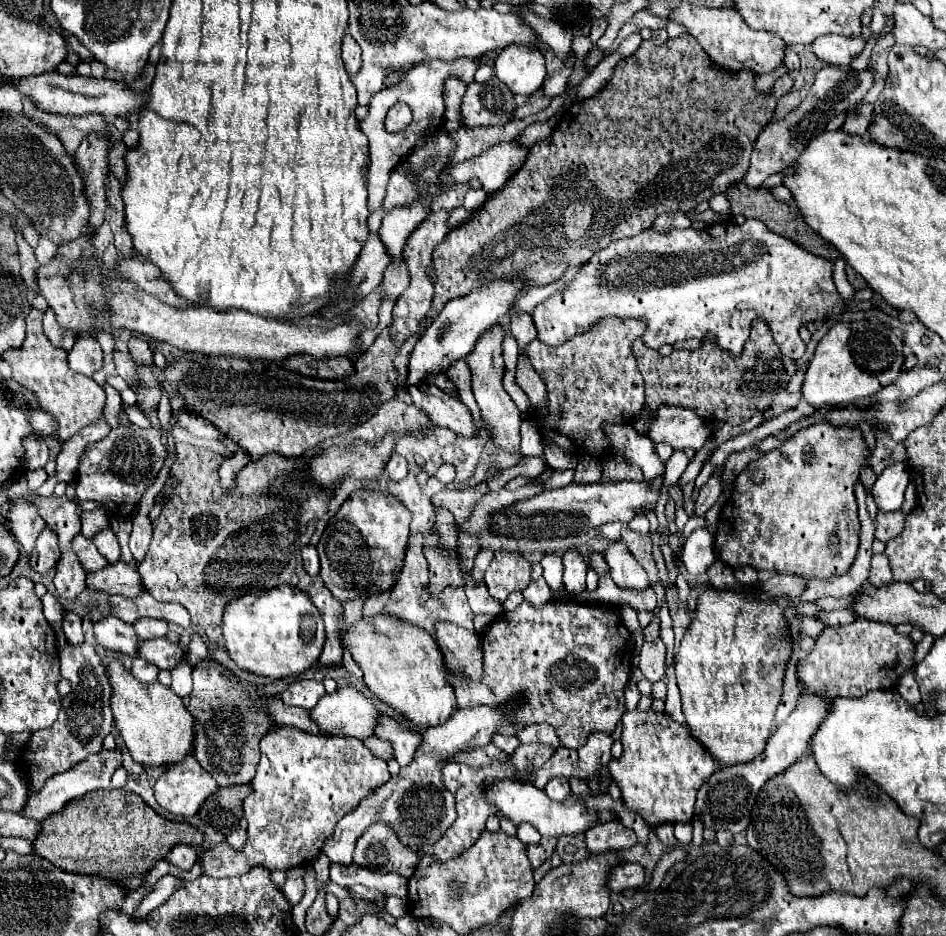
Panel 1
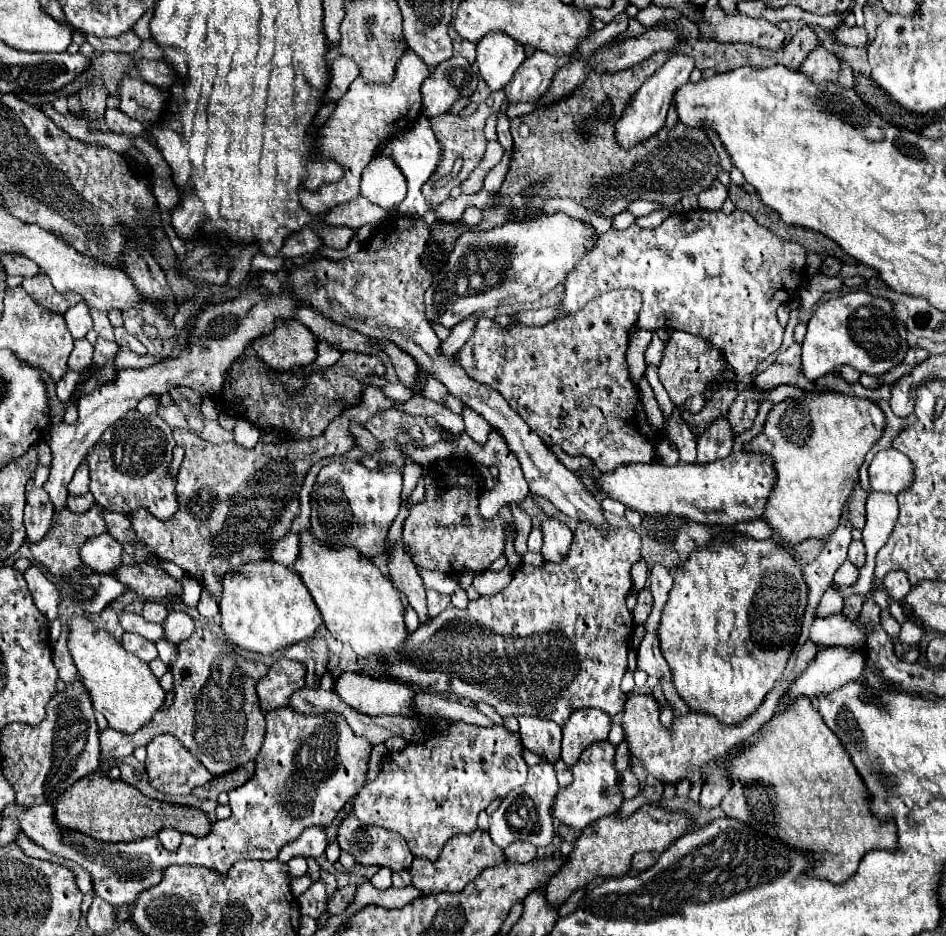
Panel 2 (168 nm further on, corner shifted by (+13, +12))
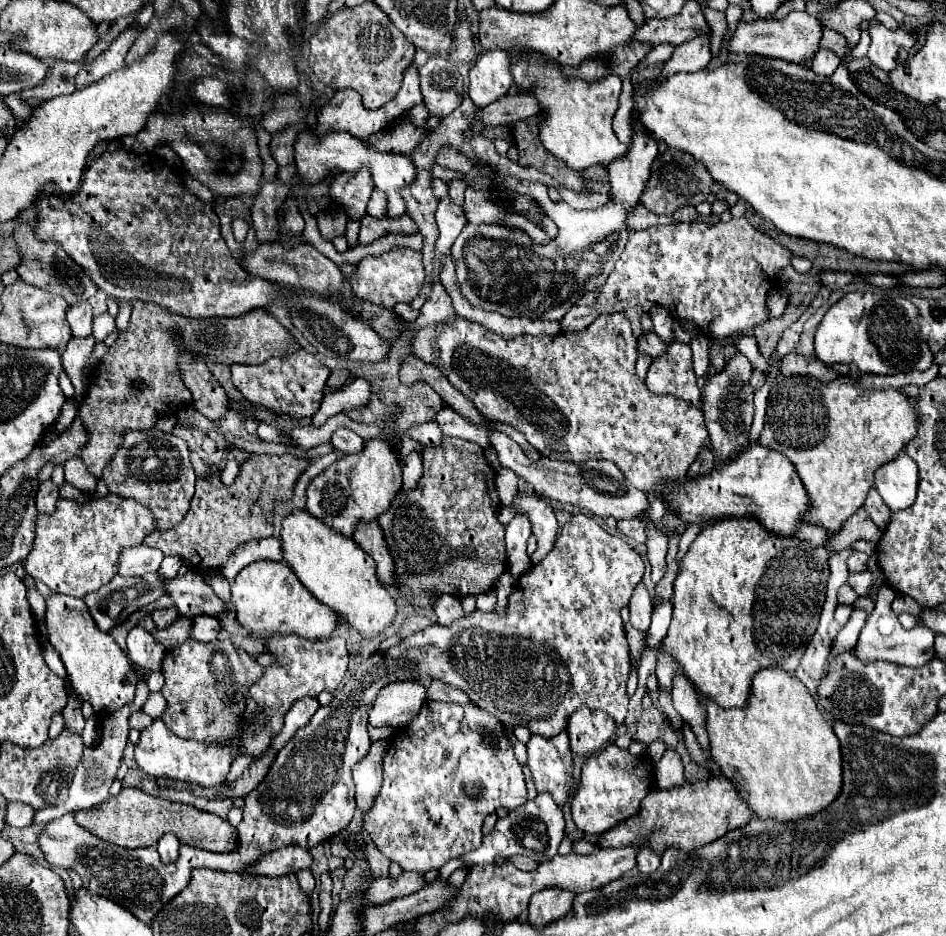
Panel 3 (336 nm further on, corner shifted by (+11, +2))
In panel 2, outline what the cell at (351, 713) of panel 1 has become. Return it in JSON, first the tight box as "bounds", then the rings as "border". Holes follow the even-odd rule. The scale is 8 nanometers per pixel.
{"bounds":[333,672,413,716],"border":[[[343,672],[335,678],[333,692],[367,716],[381,716],[381,714],[403,714],[409,716],[413,704],[413,690],[407,686],[393,682],[393,680],[377,680],[367,674],[357,672]]]}

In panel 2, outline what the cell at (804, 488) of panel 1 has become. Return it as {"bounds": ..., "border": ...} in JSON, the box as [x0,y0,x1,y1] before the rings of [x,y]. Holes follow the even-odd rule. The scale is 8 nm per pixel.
{"bounds":[745,392,885,548],"border":[[[819,392],[813,398],[807,396],[801,400],[785,400],[773,406],[763,426],[763,432],[747,442],[745,450],[767,454],[773,458],[777,478],[761,520],[771,526],[771,530],[777,534],[779,544],[783,544],[785,548],[793,548],[801,540],[825,540],[825,536],[835,532],[841,520],[843,504],[859,478],[859,466],[863,464],[865,454],[871,450],[871,446],[881,438],[883,426],[885,416],[873,400],[837,392]]]}

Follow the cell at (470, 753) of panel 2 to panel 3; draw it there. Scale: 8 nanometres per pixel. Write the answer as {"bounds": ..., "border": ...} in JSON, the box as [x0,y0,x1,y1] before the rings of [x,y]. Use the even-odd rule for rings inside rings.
{"bounds":[363,700,525,874],"border":[[[427,700],[423,710],[415,716],[415,722],[411,722],[407,730],[399,730],[391,740],[383,758],[383,786],[373,808],[363,816],[363,828],[389,860],[401,864],[403,870],[425,874],[433,868],[441,868],[451,858],[479,848],[485,816],[501,806],[515,810],[523,806],[525,800],[525,776],[513,754],[505,726],[471,702],[459,706],[455,702]]]}

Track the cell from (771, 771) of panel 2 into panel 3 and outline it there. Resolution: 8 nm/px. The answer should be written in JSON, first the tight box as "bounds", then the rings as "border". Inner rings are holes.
{"bounds":[705,668,841,820],"border":[[[763,668],[755,674],[753,684],[751,684],[751,694],[749,700],[743,708],[721,708],[717,706],[711,698],[705,704],[707,708],[707,734],[709,734],[709,742],[711,742],[711,754],[713,758],[721,764],[721,772],[731,778],[731,782],[735,784],[739,796],[755,810],[757,818],[775,818],[775,820],[797,820],[797,818],[805,818],[811,816],[823,808],[827,808],[841,792],[841,752],[839,752],[839,740],[833,732],[833,724],[829,718],[823,716],[823,710],[819,708],[819,704],[815,702],[815,698],[809,694],[809,690],[795,678],[795,674],[785,672],[783,668]]]}

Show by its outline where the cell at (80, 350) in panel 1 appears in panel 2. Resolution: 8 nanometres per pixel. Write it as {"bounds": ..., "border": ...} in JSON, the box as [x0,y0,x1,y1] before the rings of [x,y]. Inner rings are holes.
{"bounds":[65,302,93,340],"border":[[[79,302],[77,306],[67,310],[65,322],[67,322],[67,328],[69,328],[73,340],[85,338],[85,334],[93,328],[93,320],[89,316],[89,308],[83,302]]]}

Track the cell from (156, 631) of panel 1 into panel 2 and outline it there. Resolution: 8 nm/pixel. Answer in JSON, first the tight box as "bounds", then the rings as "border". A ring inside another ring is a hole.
{"bounds":[141,602,167,624],"border":[[[145,602],[143,610],[141,610],[141,616],[149,622],[155,622],[155,624],[161,624],[167,616],[167,606],[163,602]]]}

